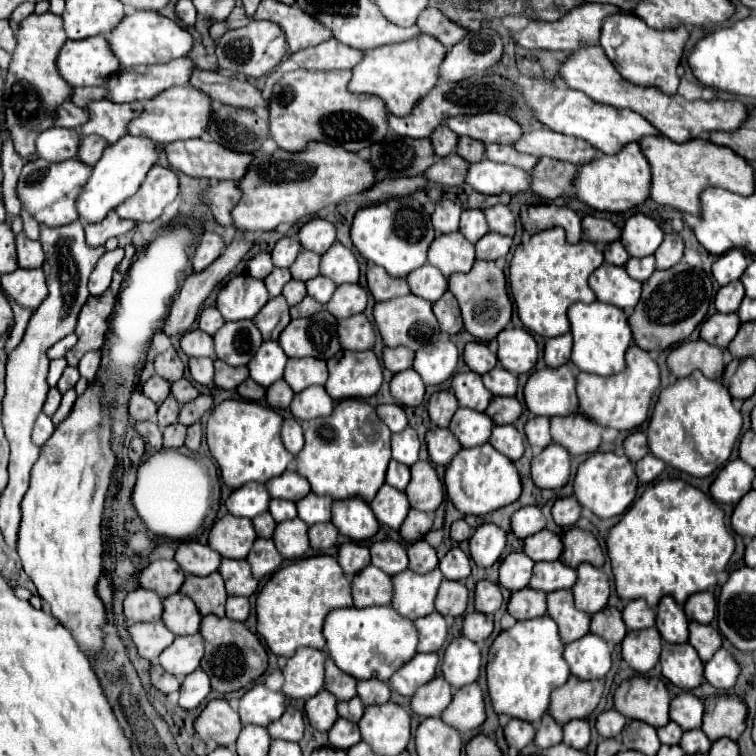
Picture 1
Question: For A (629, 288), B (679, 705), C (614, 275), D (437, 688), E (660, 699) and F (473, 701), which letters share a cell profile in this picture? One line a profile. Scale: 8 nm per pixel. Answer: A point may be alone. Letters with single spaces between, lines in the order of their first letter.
A C
B
D
E
F

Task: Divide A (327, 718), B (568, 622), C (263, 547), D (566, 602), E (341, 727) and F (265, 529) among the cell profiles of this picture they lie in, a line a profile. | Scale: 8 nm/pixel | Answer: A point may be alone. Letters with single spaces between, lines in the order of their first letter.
A
B D
C
E
F

